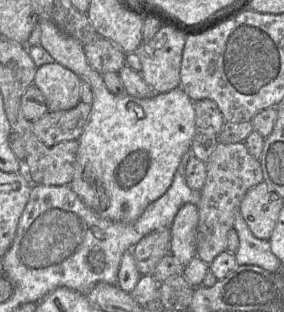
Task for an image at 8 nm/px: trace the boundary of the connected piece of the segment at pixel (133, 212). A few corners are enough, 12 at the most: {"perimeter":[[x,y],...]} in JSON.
{"perimeter":[[38,19],[91,112],[69,184],[99,216],[134,222],[173,182],[197,132],[177,87],[109,91],[84,45]]}

